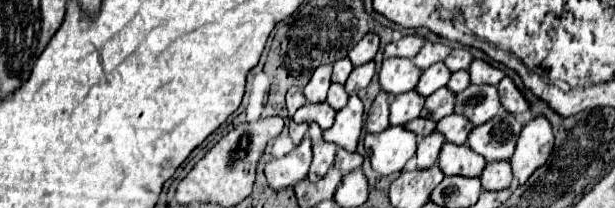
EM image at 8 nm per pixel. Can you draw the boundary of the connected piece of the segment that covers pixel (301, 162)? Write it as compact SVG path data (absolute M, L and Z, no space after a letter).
M305 136L305 140L301 140L301 144L295 146L293 152L289 152L283 158L271 160L265 166L265 176L267 176L269 186L275 192L279 192L279 190L285 190L287 186L301 182L309 172L311 160L313 160L311 140L309 140L309 136Z

